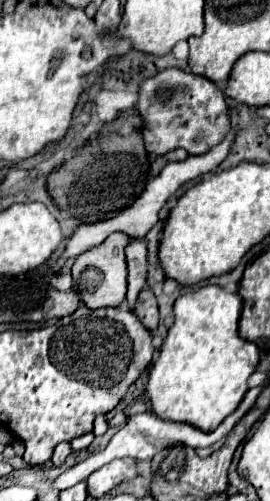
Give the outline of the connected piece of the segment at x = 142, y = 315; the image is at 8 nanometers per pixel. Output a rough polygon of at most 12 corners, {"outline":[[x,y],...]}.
{"outline":[[150,288],[138,294],[134,314],[150,332],[158,326],[158,304]]}

